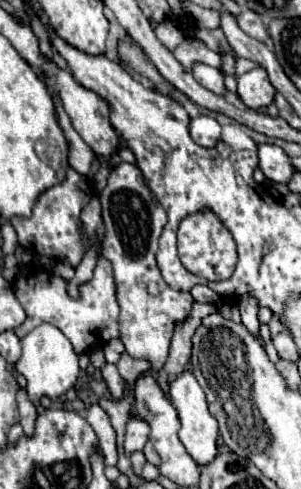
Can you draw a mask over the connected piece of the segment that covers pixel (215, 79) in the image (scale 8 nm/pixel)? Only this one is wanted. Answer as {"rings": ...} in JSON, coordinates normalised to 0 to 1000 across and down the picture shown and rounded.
{"rings":[[[658,129],[658,133],[645,133],[638,153],[645,153],[645,162],[651,162],[671,178],[698,182],[704,190],[718,190],[718,194],[744,194],[744,190],[751,190],[744,157],[738,157],[738,145],[731,145],[731,141],[711,141],[711,137],[691,137],[691,133]]]}

